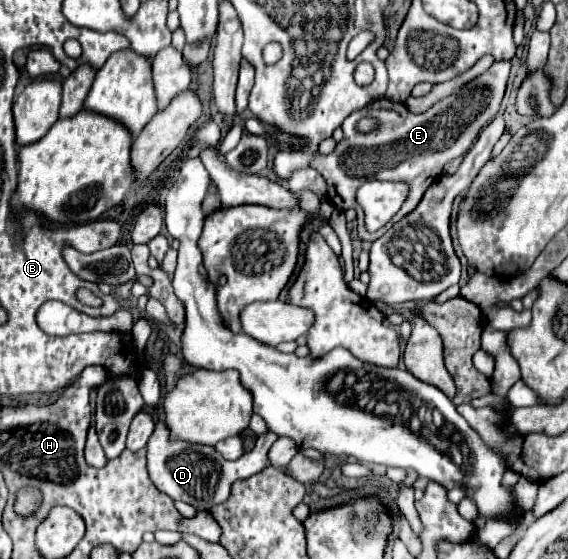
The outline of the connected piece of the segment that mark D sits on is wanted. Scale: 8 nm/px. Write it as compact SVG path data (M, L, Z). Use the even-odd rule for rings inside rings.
M164 421L156 423L156 429L148 441L148 473L154 485L172 497L174 501L184 501L200 511L208 511L214 505L220 505L226 501L232 493L234 481L242 481L244 477L250 477L254 473L260 473L268 465L268 449L278 437L274 433L264 433L258 437L252 451L244 453L236 461L226 461L214 447L188 443L188 441L174 441L170 439L170 429L166 429Z

